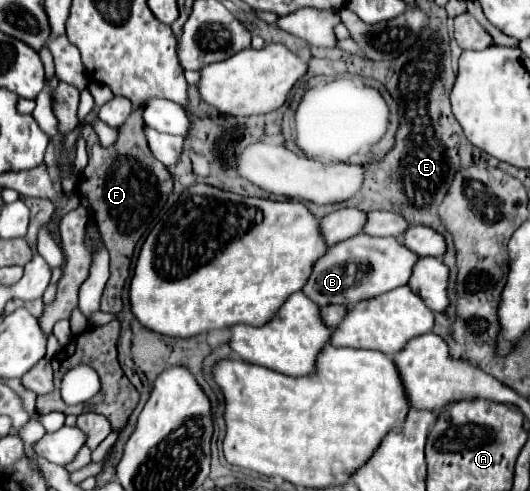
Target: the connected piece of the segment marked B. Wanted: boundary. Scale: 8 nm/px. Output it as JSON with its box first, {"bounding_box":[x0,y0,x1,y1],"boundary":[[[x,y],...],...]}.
{"bounding_box":[300,234,418,308],"boundary":[[[358,234],[328,246],[326,254],[314,262],[312,274],[308,276],[300,292],[316,302],[320,308],[328,304],[350,306],[358,300],[374,298],[380,292],[404,286],[410,278],[410,268],[414,266],[414,260],[418,260],[418,256],[414,256],[414,252],[410,252],[408,248],[402,248],[396,238],[374,238]]]}

